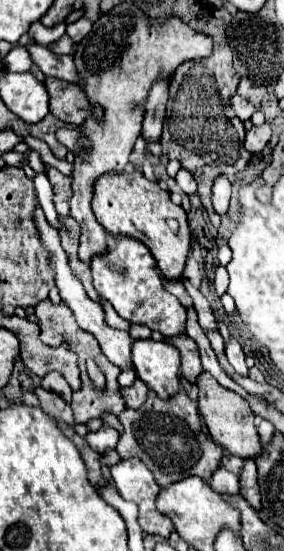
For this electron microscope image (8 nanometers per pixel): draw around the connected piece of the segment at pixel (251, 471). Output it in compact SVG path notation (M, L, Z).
M246 461L242 475L240 475L240 491L248 501L260 501L258 495L258 483L256 483L256 463L254 461Z

